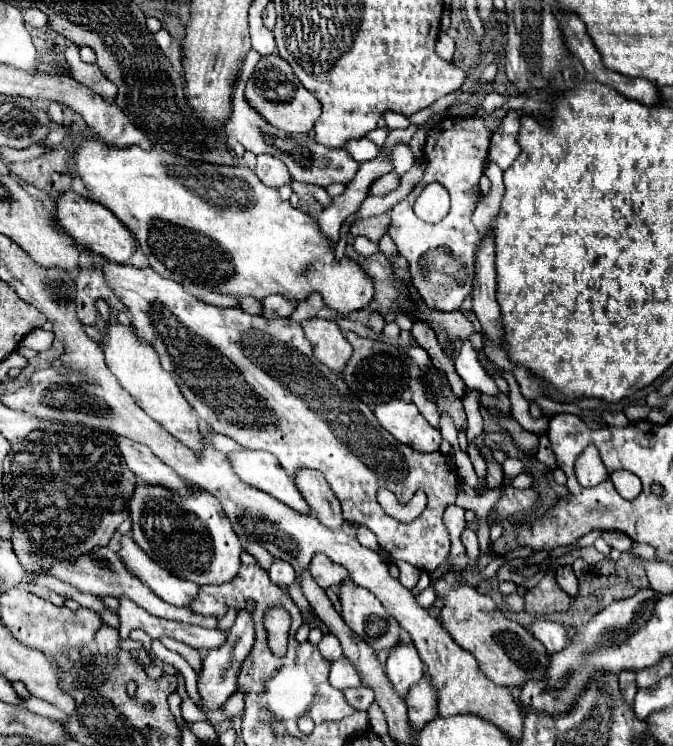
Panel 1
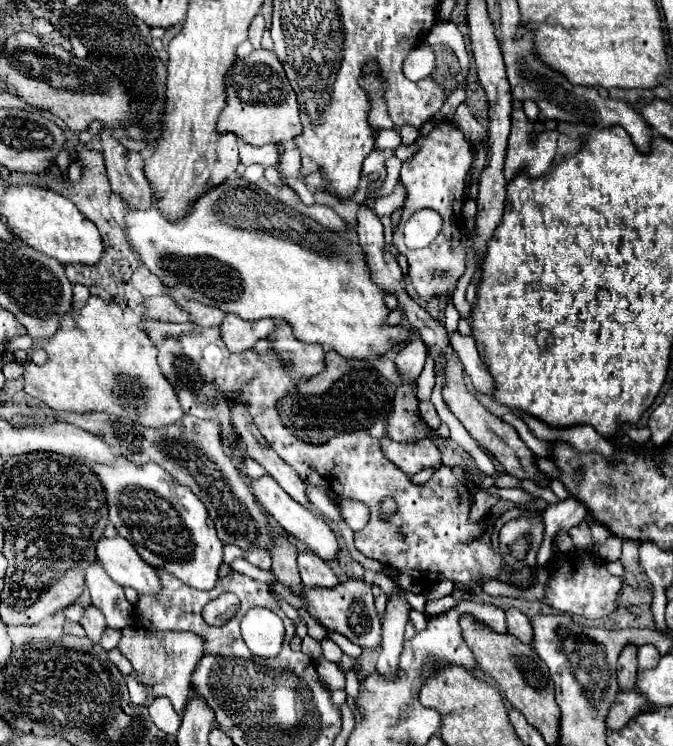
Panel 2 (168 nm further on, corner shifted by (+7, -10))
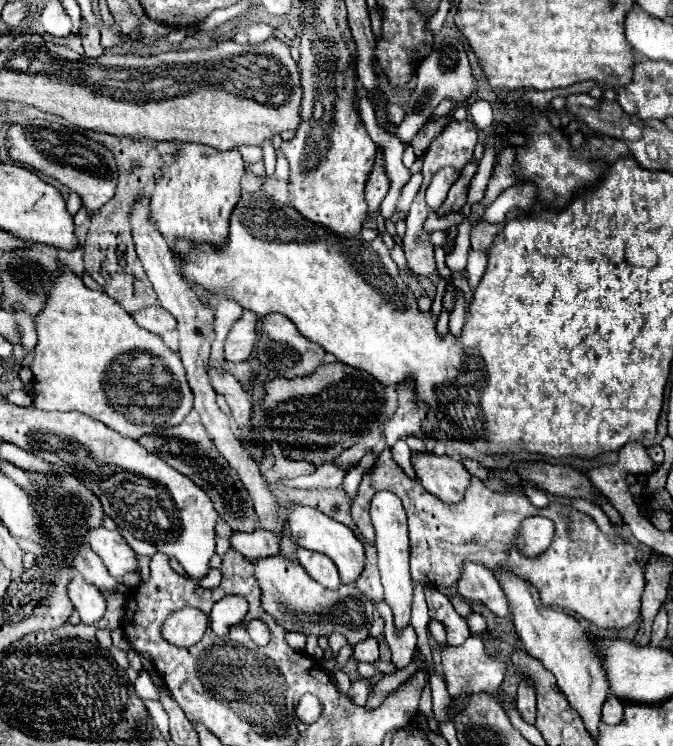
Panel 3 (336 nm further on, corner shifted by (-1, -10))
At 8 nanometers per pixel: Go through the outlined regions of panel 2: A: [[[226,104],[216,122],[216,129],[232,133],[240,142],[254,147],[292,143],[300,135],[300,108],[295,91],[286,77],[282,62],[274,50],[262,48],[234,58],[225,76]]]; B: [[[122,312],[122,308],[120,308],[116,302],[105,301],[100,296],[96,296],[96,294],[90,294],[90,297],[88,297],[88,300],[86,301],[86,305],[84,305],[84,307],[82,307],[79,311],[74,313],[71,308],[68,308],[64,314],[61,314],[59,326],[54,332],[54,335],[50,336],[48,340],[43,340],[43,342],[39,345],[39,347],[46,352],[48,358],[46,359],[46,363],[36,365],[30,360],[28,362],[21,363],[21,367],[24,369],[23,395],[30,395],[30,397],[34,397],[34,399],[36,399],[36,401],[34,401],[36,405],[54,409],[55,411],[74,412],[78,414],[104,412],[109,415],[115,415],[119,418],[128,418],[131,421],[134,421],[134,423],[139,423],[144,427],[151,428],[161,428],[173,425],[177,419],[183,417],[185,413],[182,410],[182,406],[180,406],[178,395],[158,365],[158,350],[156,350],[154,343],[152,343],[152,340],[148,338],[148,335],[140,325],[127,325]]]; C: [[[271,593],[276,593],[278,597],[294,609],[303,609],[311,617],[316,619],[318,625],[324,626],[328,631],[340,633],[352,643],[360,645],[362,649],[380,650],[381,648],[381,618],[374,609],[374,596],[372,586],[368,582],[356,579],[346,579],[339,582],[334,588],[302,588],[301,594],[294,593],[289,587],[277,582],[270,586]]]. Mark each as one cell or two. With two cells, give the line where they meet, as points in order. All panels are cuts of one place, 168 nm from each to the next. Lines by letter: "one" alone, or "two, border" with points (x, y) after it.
A: one
B: one
C: one

